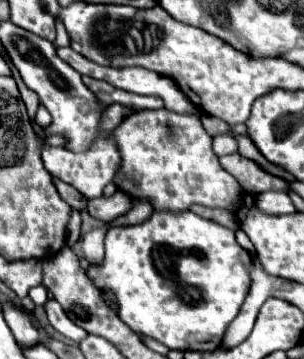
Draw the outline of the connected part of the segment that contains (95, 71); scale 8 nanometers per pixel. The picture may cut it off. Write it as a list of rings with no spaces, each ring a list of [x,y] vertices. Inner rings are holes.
[[[58,48],[58,56],[68,62],[74,70],[78,70],[80,74],[84,76],[90,76],[90,78],[98,78],[98,80],[106,80],[108,84],[114,84],[116,88],[122,88],[122,90],[128,90],[128,92],[136,92],[136,94],[154,94],[154,96],[160,96],[166,104],[168,110],[172,112],[180,112],[180,114],[186,114],[186,112],[194,112],[194,104],[182,94],[182,90],[174,84],[174,80],[162,76],[162,74],[156,74],[156,72],[150,72],[150,70],[144,70],[144,68],[110,68],[110,66],[98,66],[90,60],[86,60],[84,56],[80,56],[78,52],[74,52],[72,48]]]

